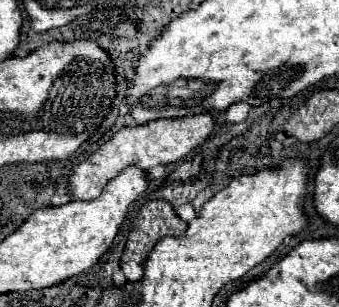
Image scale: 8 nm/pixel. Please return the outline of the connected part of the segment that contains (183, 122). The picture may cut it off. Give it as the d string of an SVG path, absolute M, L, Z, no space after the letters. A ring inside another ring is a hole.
M209 113L183 117L183 119L157 119L155 123L147 125L135 125L125 127L117 131L109 141L105 141L95 153L91 153L85 161L75 165L69 173L69 193L75 201L91 201L97 199L103 191L103 187L117 177L125 167L139 167L143 171L149 171L155 165L167 165L173 161L179 161L187 153L191 153L195 147L203 145L203 141L213 131L213 117Z

